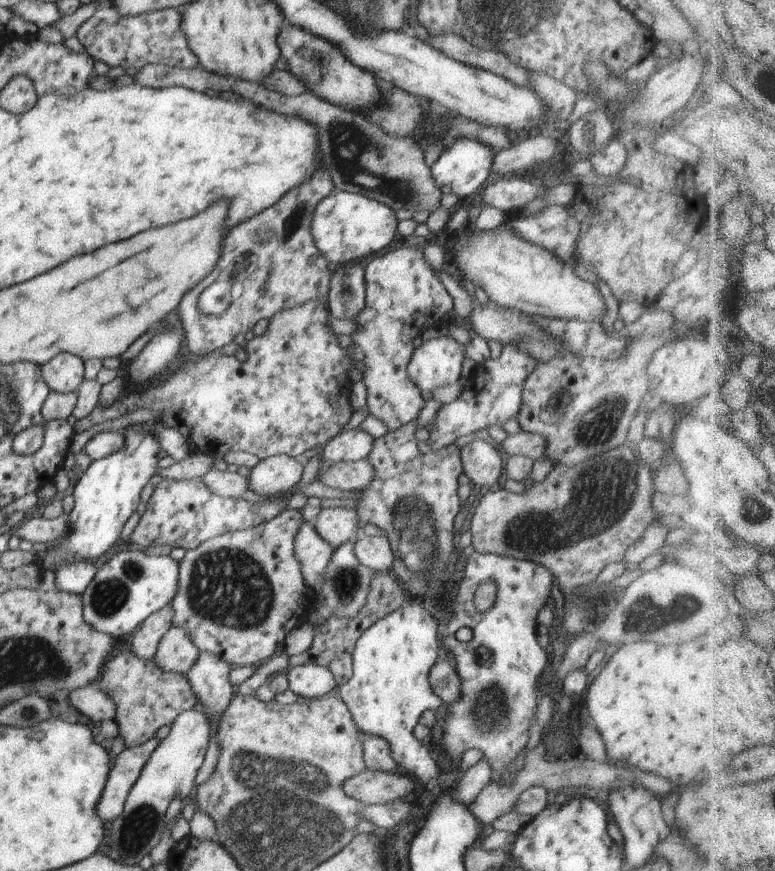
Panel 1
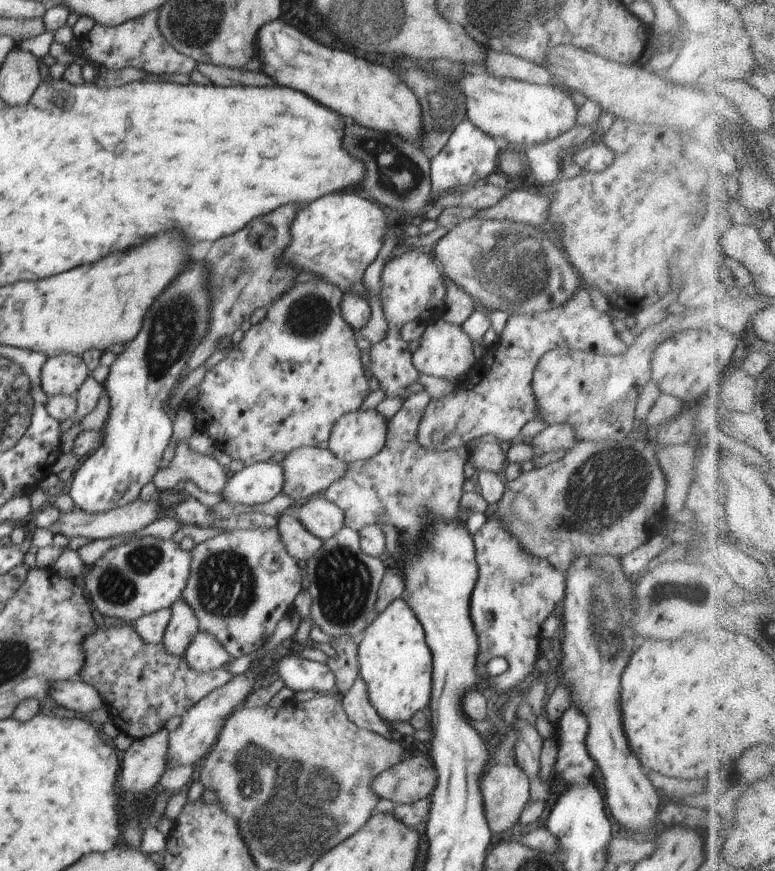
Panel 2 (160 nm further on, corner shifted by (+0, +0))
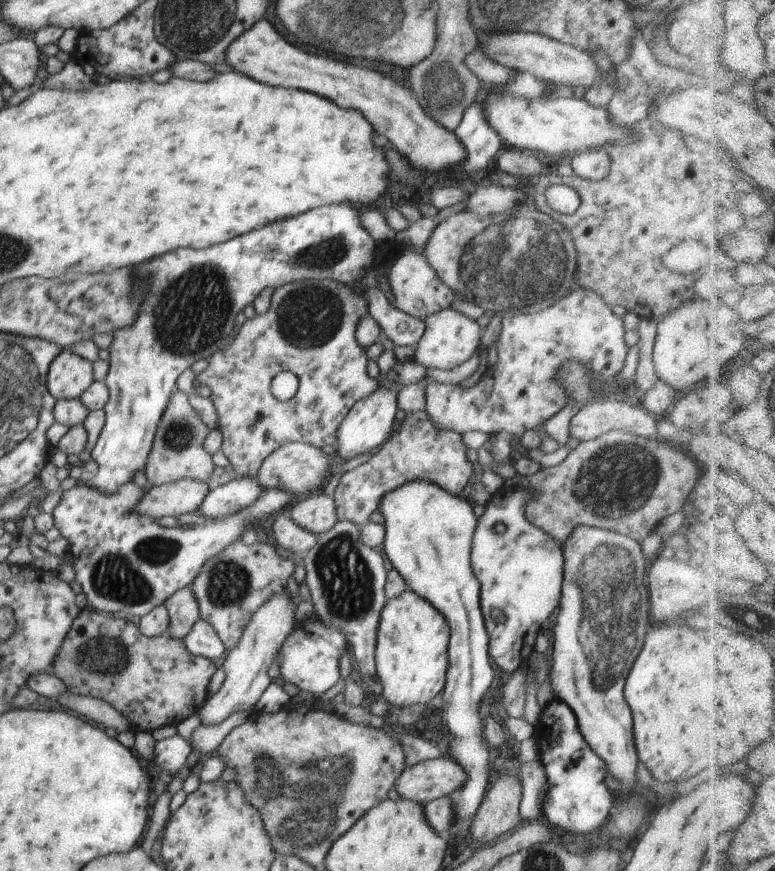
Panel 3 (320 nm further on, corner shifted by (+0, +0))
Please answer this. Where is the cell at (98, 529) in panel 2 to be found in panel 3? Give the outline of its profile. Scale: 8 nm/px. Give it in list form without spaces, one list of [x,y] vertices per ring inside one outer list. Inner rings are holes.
[[[190,479],[151,486],[134,510],[136,514],[154,520],[166,516],[178,519],[184,514],[198,512],[211,489],[211,484]]]

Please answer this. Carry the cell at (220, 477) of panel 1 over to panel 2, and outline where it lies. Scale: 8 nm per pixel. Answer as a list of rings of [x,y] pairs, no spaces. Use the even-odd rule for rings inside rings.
[[[180,440],[174,458],[156,472],[153,484],[159,491],[166,491],[181,487],[184,482],[194,482],[206,493],[222,494],[228,476],[212,455],[192,452],[188,441]]]

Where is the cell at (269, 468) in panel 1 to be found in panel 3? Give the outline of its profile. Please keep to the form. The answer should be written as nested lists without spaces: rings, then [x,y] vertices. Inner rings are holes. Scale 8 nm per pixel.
[[[250,476],[237,477],[228,484],[214,484],[198,512],[206,520],[233,516],[252,506],[264,489],[256,477]]]

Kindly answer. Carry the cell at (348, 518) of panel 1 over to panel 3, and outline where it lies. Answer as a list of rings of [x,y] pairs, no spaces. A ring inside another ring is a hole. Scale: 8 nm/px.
[[[321,491],[295,500],[287,511],[296,524],[316,536],[330,531],[338,522],[335,501]]]

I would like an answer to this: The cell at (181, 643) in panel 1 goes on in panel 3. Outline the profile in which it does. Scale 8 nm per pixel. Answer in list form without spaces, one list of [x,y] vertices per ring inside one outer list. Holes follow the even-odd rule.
[[[188,586],[172,594],[164,605],[168,610],[170,620],[166,634],[170,638],[183,640],[192,630],[192,626],[201,619],[192,587]]]

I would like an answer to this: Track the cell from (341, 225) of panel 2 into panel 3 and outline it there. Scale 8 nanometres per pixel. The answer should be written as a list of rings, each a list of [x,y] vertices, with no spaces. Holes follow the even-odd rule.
[[[342,202],[268,224],[264,228],[252,230],[250,234],[238,236],[230,242],[216,244],[206,250],[180,248],[134,270],[136,278],[150,280],[150,288],[140,304],[140,312],[134,324],[130,324],[128,328],[118,328],[114,332],[114,340],[109,347],[108,375],[104,381],[109,391],[109,400],[103,409],[106,412],[105,424],[91,451],[98,470],[94,475],[75,473],[75,486],[96,488],[96,492],[102,492],[102,496],[112,496],[118,488],[132,482],[137,472],[148,468],[148,454],[152,452],[152,444],[164,410],[177,388],[178,377],[195,362],[210,359],[214,353],[232,342],[230,334],[234,330],[237,315],[245,310],[246,305],[252,305],[264,288],[278,289],[284,284],[304,280],[334,280],[350,288],[360,288],[368,302],[369,314],[394,345],[414,346],[418,343],[424,335],[424,320],[395,308],[378,286],[370,288],[360,284],[368,268],[372,268],[376,245],[374,238],[360,224],[360,208],[350,208],[347,203]]]

